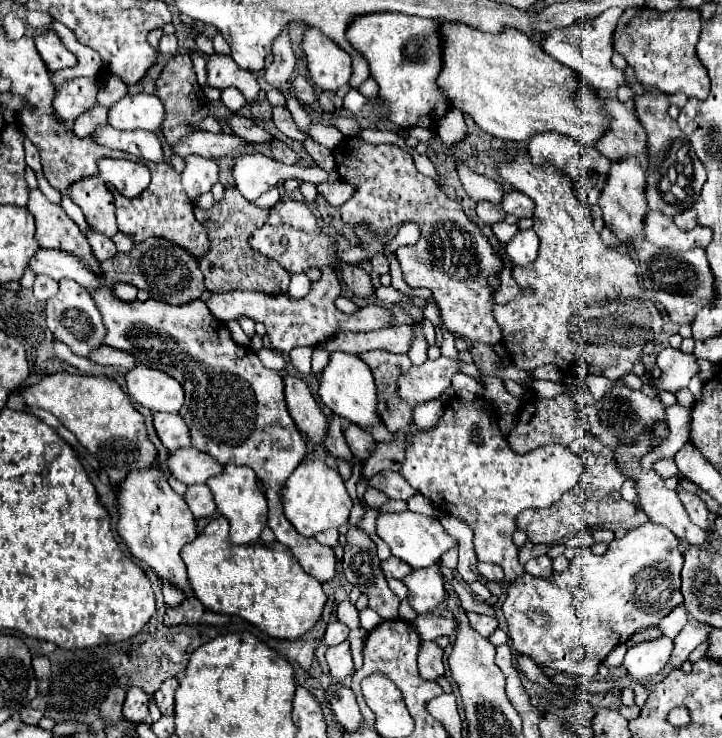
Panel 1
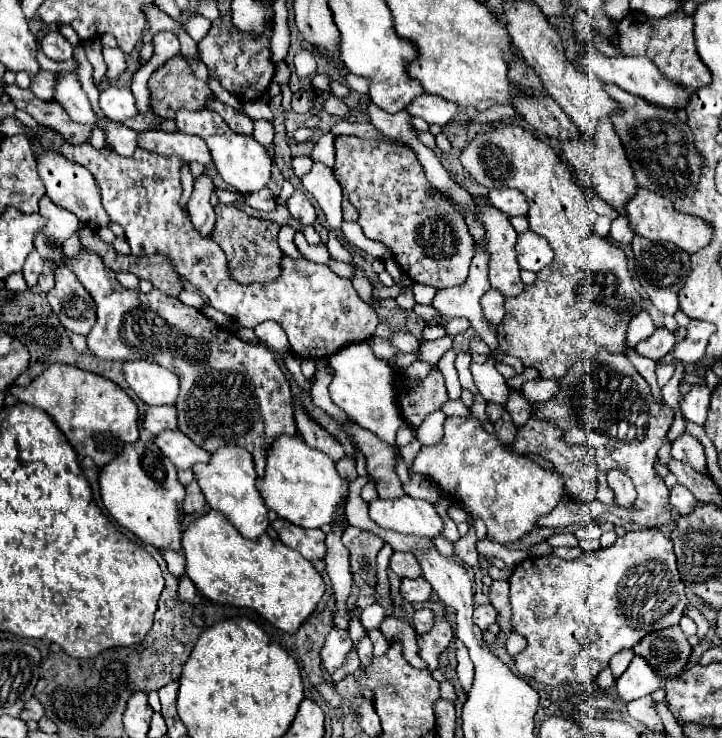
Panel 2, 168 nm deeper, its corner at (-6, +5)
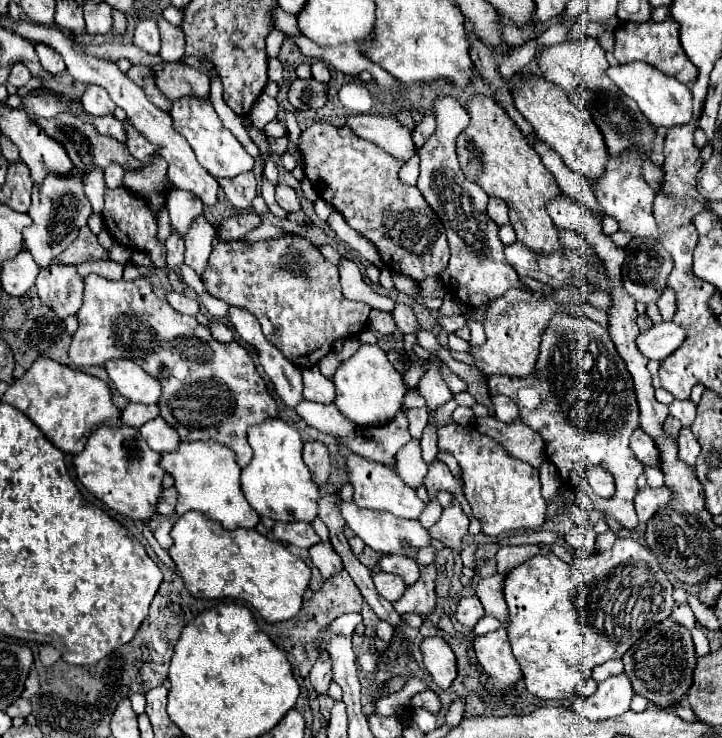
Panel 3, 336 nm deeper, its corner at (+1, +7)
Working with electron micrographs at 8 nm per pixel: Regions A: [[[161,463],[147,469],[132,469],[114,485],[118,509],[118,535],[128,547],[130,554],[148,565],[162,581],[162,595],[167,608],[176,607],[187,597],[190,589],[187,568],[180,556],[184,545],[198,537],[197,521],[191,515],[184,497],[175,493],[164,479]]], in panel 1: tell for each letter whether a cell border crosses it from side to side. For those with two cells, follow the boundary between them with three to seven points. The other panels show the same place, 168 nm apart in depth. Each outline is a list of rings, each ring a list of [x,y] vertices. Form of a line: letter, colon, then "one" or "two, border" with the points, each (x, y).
A: two, border (162, 582), (167, 580), (185, 590)

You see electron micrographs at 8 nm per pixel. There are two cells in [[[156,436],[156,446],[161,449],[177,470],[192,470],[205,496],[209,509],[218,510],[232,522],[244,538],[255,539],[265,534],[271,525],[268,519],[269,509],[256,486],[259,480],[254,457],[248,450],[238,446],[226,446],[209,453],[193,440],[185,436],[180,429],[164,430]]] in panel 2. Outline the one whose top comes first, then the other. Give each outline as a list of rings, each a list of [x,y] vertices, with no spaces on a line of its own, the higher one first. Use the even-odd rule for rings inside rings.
[[[180,429],[164,430],[156,436],[156,446],[161,449],[177,470],[192,470],[193,466],[208,463],[212,453],[207,452]]]
[[[226,446],[212,453],[208,463],[193,466],[195,479],[205,496],[209,509],[218,510],[232,522],[244,538],[255,539],[265,534],[271,525],[268,519],[269,509],[256,486],[259,480],[254,457],[248,450],[238,446]]]

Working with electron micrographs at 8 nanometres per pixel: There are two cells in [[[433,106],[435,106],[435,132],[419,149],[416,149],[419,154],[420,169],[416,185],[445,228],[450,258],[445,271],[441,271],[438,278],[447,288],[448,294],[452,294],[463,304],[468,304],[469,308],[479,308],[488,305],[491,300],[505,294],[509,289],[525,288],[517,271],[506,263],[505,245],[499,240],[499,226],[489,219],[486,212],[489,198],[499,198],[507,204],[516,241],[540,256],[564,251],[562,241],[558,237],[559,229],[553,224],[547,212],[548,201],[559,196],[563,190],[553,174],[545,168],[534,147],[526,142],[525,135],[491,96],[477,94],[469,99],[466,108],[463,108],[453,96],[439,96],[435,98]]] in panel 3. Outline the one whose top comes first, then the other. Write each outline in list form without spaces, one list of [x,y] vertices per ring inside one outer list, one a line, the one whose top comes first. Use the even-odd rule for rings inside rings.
[[[477,94],[469,99],[466,106],[470,122],[456,139],[457,161],[463,175],[467,180],[482,188],[489,197],[499,198],[507,204],[509,220],[516,234],[516,241],[529,247],[530,250],[534,250],[539,256],[552,252],[562,253],[564,247],[558,237],[559,229],[553,224],[553,220],[547,212],[548,201],[563,192],[555,177],[545,168],[534,147],[526,142],[525,135],[517,128],[515,122],[507,116],[501,105],[497,104],[491,96]]]
[[[448,95],[435,98],[433,106],[435,132],[416,149],[420,169],[416,185],[445,228],[450,258],[438,278],[448,294],[468,304],[469,308],[479,308],[509,289],[525,287],[517,271],[506,263],[505,245],[499,240],[499,226],[487,215],[490,197],[477,184],[465,178],[457,161],[456,139],[469,125],[469,113],[455,97]]]

